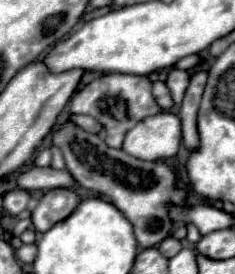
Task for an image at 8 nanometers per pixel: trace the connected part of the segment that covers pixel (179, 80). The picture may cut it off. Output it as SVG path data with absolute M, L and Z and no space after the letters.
M170 72L168 74L166 86L170 88L172 100L174 100L176 106L182 102L182 96L184 96L184 92L188 88L188 82L190 82L190 74L188 72Z

